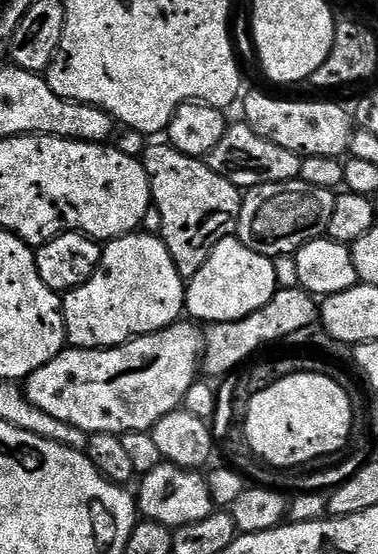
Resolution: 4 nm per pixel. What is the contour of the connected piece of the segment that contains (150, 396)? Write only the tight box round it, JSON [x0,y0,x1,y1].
[23,322,205,432]

